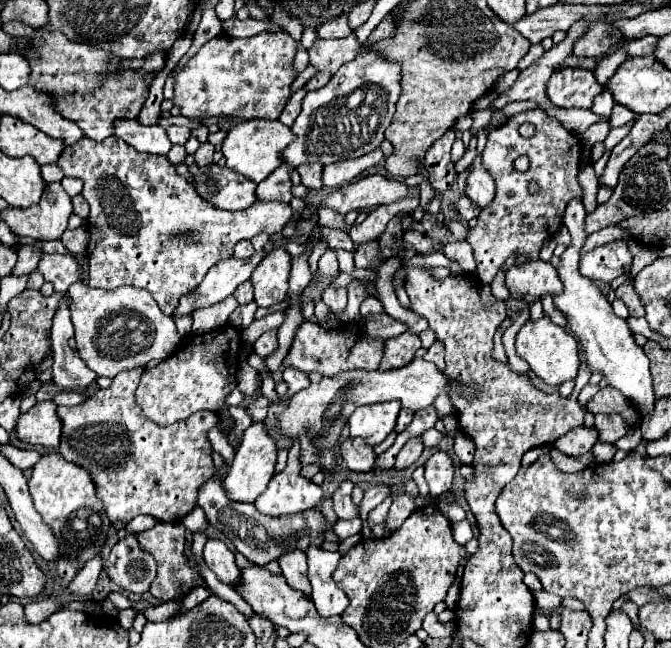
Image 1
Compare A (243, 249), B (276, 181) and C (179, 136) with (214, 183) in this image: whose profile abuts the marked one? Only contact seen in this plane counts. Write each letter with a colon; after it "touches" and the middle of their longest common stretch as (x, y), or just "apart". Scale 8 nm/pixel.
A: apart
B: touches (255, 193)
C: apart

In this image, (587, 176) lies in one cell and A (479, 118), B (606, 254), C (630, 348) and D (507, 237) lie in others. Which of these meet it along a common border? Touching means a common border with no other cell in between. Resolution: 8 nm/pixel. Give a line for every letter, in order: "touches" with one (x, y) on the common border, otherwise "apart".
A: apart
B: apart
C: touches (584, 205)
D: touches (578, 181)

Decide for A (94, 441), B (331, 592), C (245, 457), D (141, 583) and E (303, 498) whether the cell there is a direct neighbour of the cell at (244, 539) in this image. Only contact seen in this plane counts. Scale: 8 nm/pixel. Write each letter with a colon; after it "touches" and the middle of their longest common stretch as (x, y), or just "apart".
A: touches (200, 486)
B: touches (312, 545)
C: touches (238, 501)
D: apart
E: touches (282, 514)

